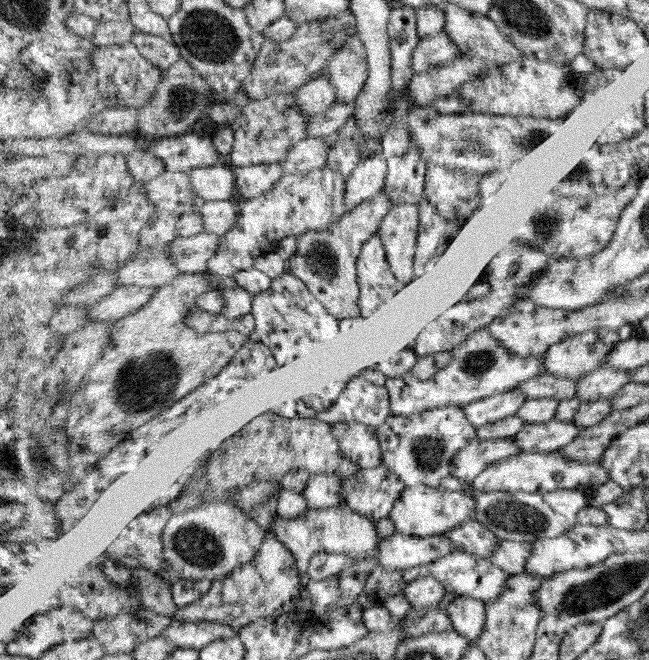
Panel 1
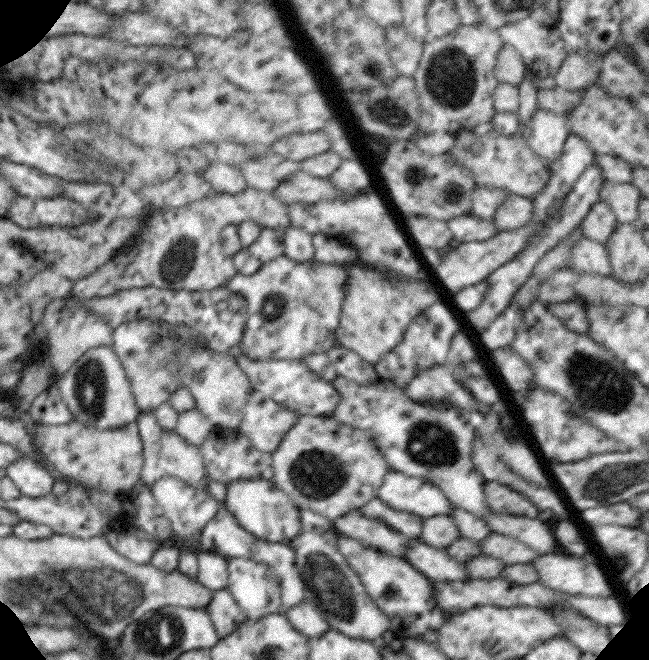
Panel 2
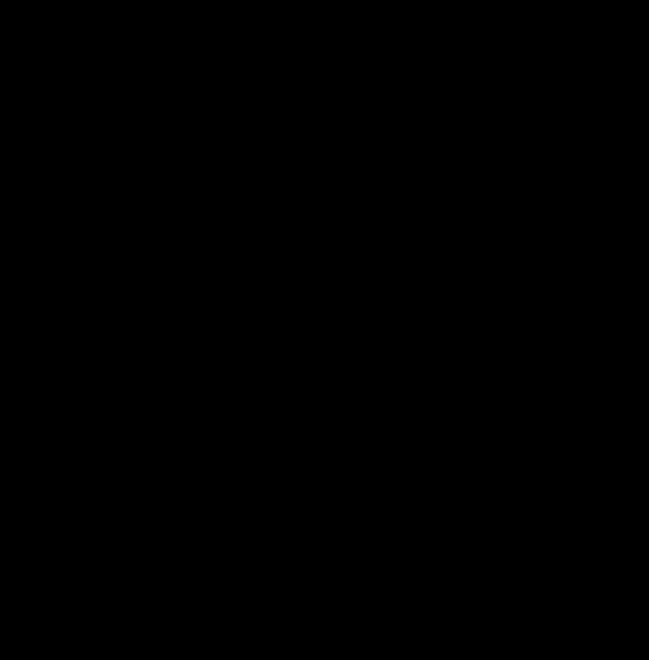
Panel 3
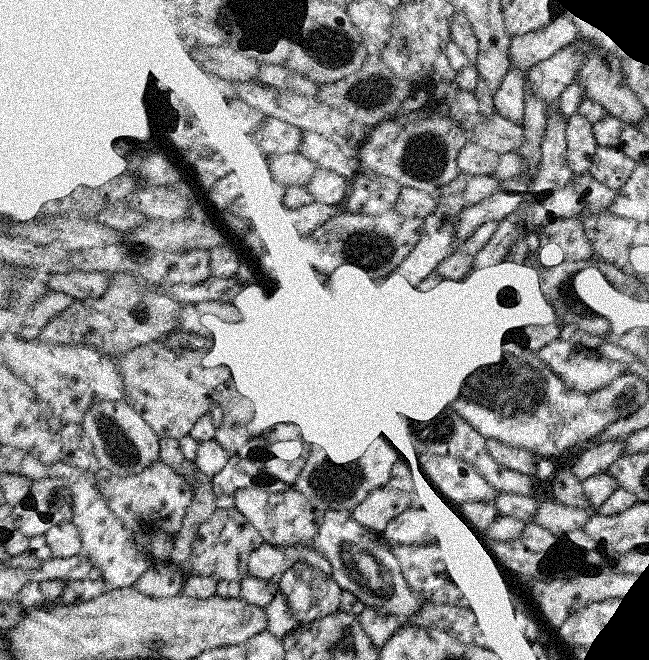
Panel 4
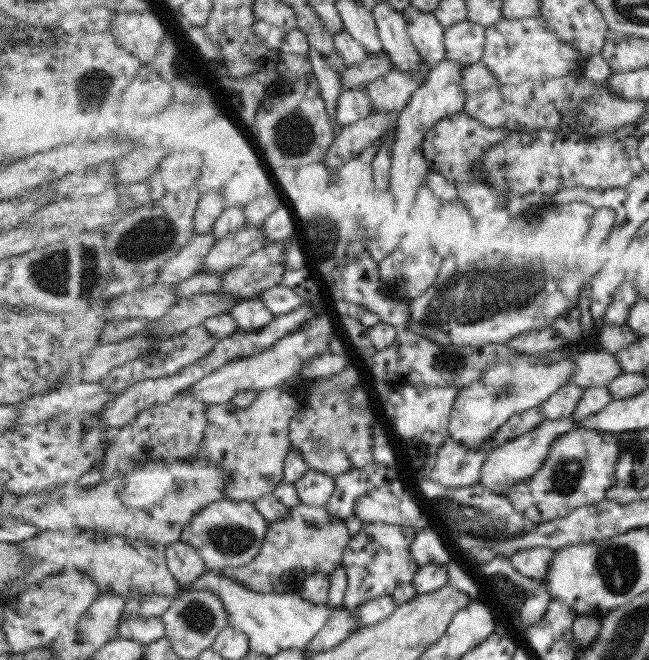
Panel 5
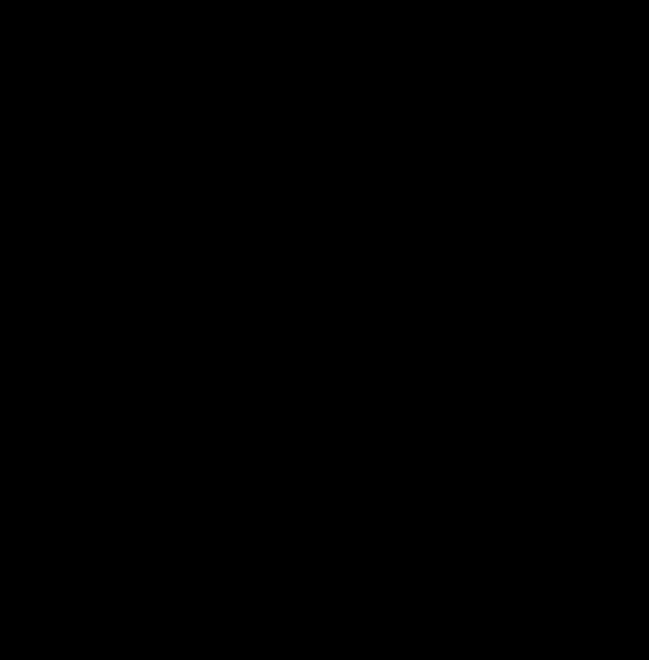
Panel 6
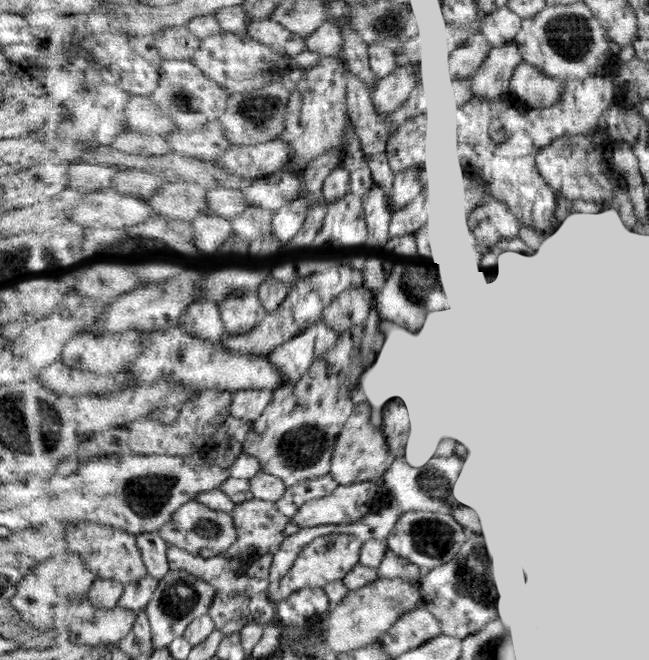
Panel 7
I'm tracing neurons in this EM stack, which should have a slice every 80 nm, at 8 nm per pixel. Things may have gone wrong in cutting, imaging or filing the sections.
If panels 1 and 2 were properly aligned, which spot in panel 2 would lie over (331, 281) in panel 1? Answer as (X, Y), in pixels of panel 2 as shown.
(371, 308)

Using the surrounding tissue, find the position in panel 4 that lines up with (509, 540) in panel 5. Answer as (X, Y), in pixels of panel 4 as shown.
(378, 600)

